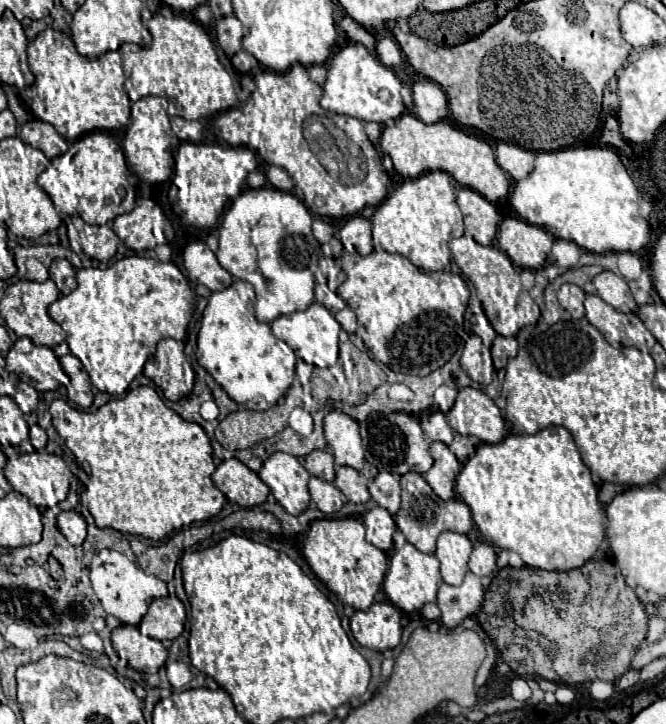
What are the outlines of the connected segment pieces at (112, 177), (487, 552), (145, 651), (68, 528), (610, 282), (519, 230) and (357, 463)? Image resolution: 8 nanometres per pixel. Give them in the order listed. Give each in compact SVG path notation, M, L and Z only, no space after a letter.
M91 132L76 140L66 154L60 154L40 174L38 184L61 216L80 216L88 224L108 224L134 208L134 186L128 182L126 158L108 132Z
M480 542L474 546L468 562L469 570L476 576L490 576L496 570L496 550L492 544Z
M122 624L112 632L112 646L120 658L144 674L156 674L168 658L168 650L160 640L142 636L136 626L128 624Z
M62 512L58 516L58 528L74 546L80 546L86 538L86 520L78 512Z
M604 270L592 282L594 282L596 290L598 290L598 296L604 302L608 302L610 306L614 306L616 310L626 312L626 314L628 312L636 312L638 304L632 298L632 292L630 292L630 288L628 288L628 284L626 284L624 278L616 276L610 270Z
M506 218L498 230L500 250L510 256L514 266L524 270L542 268L554 240L556 238L552 234L546 234L540 226L518 218Z
M334 410L324 418L324 434L336 466L350 466L354 470L362 470L364 450L356 420L340 410Z

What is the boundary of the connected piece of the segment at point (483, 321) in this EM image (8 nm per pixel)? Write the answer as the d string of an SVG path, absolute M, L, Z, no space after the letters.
M483 309L483 313L470 316L470 332L480 336L484 344L484 348L490 348L497 333L492 330L492 325L486 317Z

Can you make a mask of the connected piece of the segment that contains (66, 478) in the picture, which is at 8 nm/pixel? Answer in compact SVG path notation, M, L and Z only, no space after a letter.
M34 452L34 454L22 454L18 458L8 460L6 480L12 484L12 488L16 492L24 494L36 508L52 508L58 502L66 500L72 472L68 470L66 462L62 458L48 454L48 452Z

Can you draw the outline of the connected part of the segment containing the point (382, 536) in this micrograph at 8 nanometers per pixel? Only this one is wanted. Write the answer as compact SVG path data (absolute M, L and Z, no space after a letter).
M380 506L372 508L364 514L364 526L366 526L366 538L370 544L374 544L380 550L392 548L392 534L396 530L396 522L392 514Z

